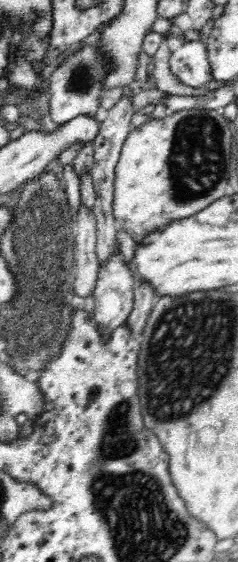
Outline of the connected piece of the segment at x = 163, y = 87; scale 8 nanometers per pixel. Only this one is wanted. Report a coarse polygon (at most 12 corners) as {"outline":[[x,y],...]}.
{"outline":[[167,39],[152,56],[155,88],[170,96],[206,96],[206,87],[180,84],[170,72]]}

